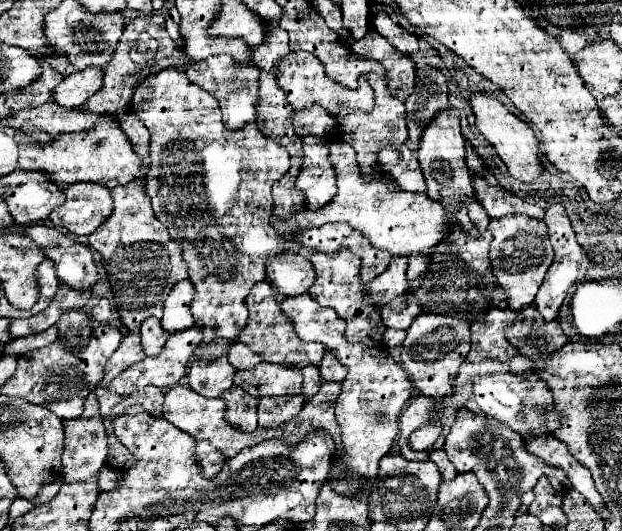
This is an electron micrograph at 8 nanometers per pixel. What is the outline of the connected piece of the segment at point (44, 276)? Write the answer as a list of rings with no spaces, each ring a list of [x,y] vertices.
[[[45,258],[39,266],[37,266],[37,286],[39,286],[39,300],[35,302],[35,306],[29,310],[31,314],[37,314],[41,310],[45,310],[51,302],[51,298],[57,292],[57,276],[55,276],[55,266],[53,260]]]

